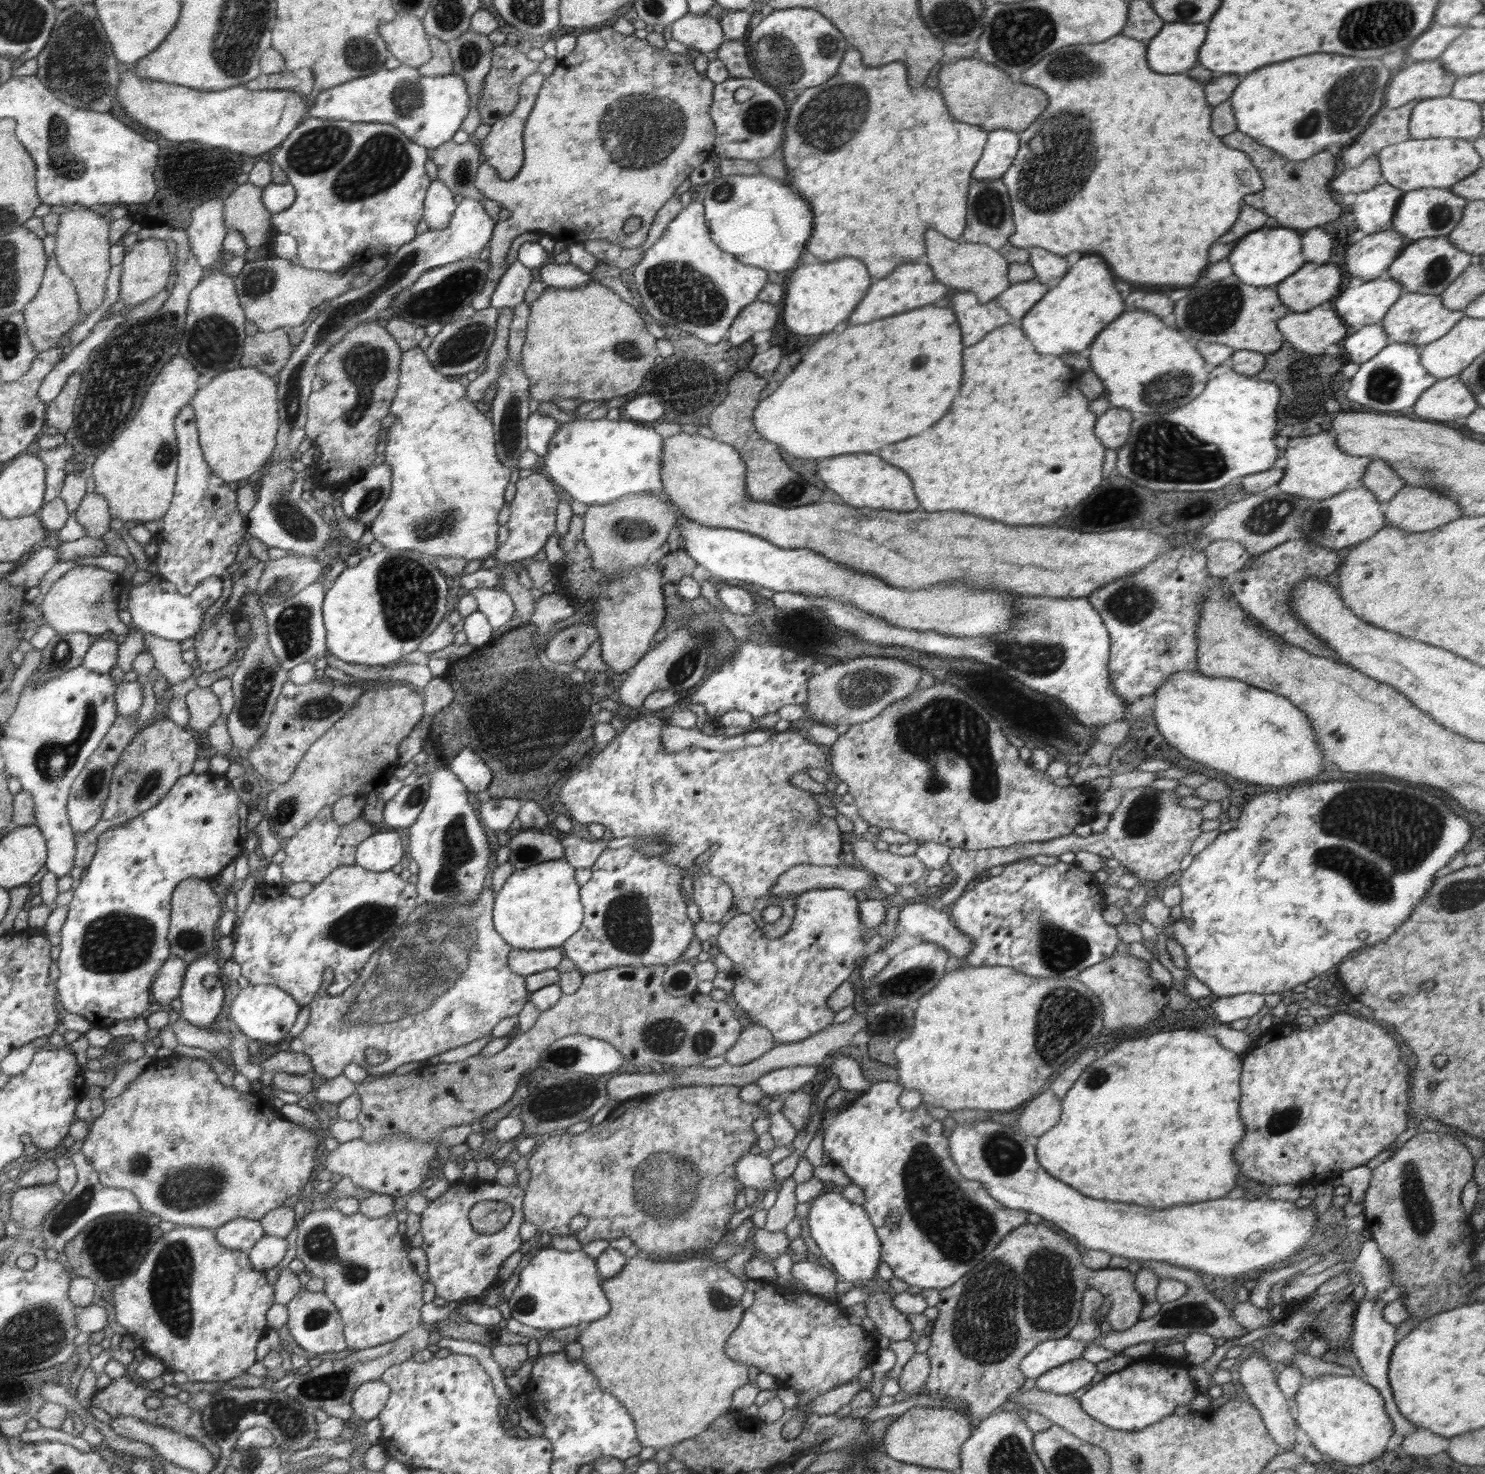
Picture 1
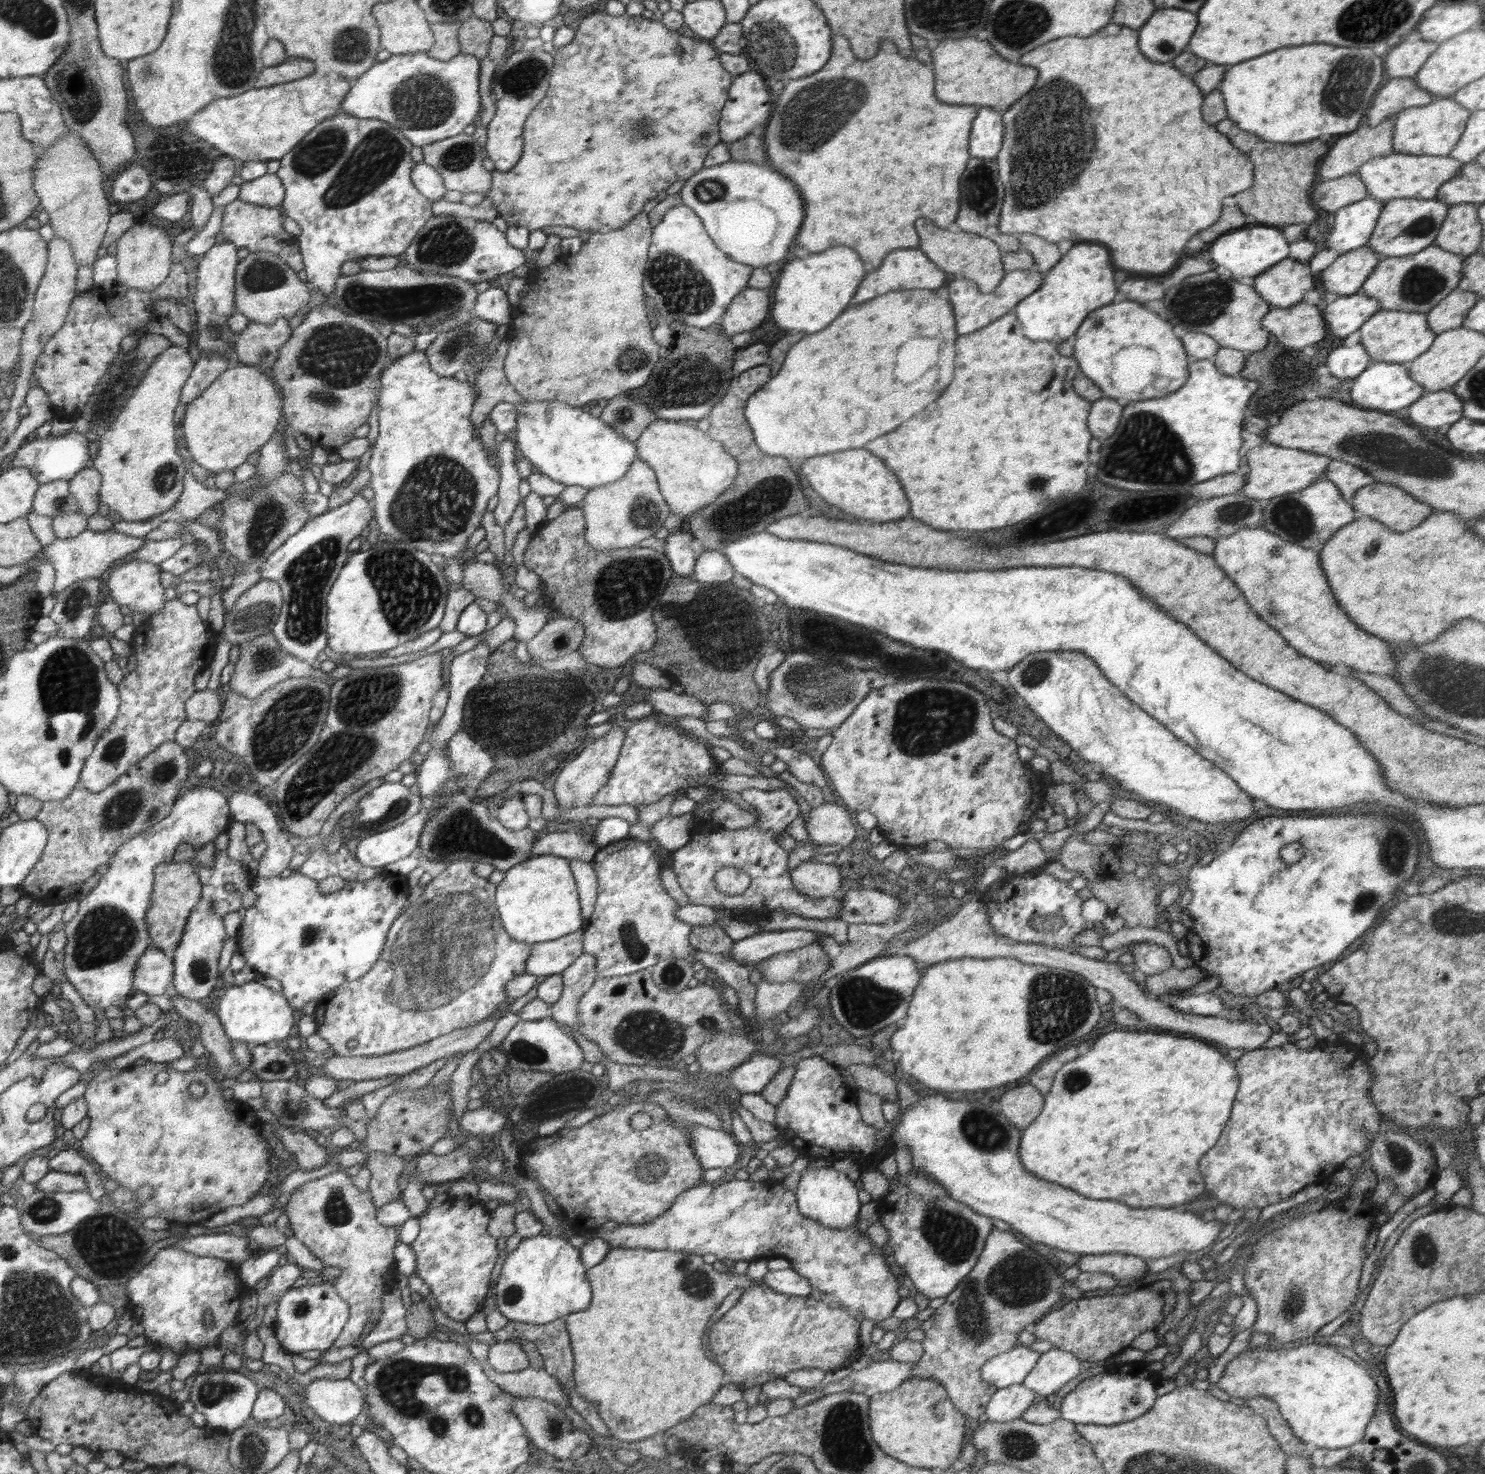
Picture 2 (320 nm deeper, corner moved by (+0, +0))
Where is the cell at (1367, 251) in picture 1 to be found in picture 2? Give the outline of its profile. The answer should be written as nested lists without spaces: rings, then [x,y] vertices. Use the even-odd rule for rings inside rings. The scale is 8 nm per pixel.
[[[1367,244],[1360,248],[1355,248],[1350,252],[1346,252],[1334,260],[1328,268],[1322,270],[1320,274],[1322,286],[1324,286],[1326,292],[1340,294],[1340,297],[1361,292],[1361,286],[1364,284],[1364,281],[1370,276],[1374,267],[1384,258],[1386,258],[1384,255],[1378,254]]]

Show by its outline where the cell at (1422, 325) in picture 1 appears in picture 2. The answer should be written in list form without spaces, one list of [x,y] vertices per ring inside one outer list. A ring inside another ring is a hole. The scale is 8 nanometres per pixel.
[[[1382,310],[1371,316],[1359,329],[1360,345],[1372,362],[1412,363],[1430,348],[1435,334],[1428,328],[1426,313]]]

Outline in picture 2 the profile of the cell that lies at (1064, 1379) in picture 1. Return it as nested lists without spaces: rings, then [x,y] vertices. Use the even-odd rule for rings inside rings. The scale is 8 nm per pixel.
[[[1059,1349],[1048,1350],[1040,1355],[1034,1370],[1021,1384],[1036,1392],[1040,1400],[1043,1400],[1079,1376],[1086,1366],[1071,1352]]]

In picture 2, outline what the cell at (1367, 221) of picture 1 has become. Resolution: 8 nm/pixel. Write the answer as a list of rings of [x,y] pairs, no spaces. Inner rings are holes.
[[[1367,196],[1333,213],[1333,228],[1325,238],[1326,248],[1342,255],[1366,245],[1385,203]]]

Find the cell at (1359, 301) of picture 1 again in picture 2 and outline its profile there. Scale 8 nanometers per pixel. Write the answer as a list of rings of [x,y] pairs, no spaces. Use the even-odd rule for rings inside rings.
[[[1364,292],[1348,296],[1334,296],[1322,311],[1332,338],[1346,338],[1356,332],[1371,316],[1380,310],[1380,301]]]

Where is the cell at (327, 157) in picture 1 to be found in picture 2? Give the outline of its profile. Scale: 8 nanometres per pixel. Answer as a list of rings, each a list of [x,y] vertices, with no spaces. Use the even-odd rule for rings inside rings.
[[[338,112],[315,127],[294,150],[280,159],[276,174],[285,188],[280,208],[284,216],[289,216],[300,226],[302,233],[297,240],[304,272],[308,282],[312,282],[324,294],[335,291],[340,276],[343,276],[340,267],[346,260],[367,256],[402,257],[432,217],[433,202],[411,181],[414,162],[410,158],[410,150],[411,142],[388,121]]]

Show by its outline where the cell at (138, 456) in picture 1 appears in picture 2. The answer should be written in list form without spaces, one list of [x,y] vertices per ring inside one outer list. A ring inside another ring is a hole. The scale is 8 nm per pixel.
[[[172,346],[156,360],[156,368],[148,372],[148,380],[140,384],[140,392],[132,396],[132,404],[124,408],[124,416],[116,420],[116,428],[110,428],[98,436],[99,448],[92,466],[102,477],[100,488],[100,502],[109,506],[111,510],[118,512],[125,521],[138,521],[151,519],[156,514],[163,514],[164,510],[171,510],[182,494],[182,478],[184,478],[184,464],[182,456],[176,452],[176,426],[174,426],[174,410],[178,404],[178,398],[182,393],[184,383],[188,381],[190,372],[194,366],[194,360],[188,356],[188,352],[182,347]]]

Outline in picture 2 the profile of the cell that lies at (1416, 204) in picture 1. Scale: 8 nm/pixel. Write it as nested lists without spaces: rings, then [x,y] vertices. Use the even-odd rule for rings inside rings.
[[[1392,199],[1383,206],[1367,245],[1387,257],[1416,254],[1434,244],[1450,206],[1432,199]]]

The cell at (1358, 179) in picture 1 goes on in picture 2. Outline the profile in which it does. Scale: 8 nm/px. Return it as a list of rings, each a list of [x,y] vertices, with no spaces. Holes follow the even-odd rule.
[[[1357,171],[1318,183],[1311,191],[1311,200],[1314,204],[1328,213],[1335,213],[1340,208],[1364,200],[1366,197],[1365,184]]]

